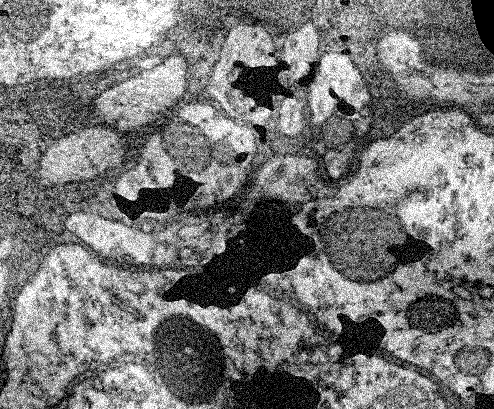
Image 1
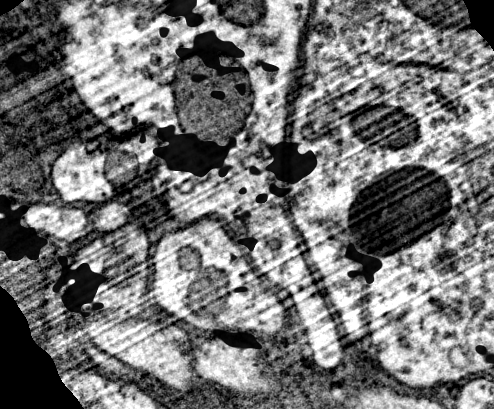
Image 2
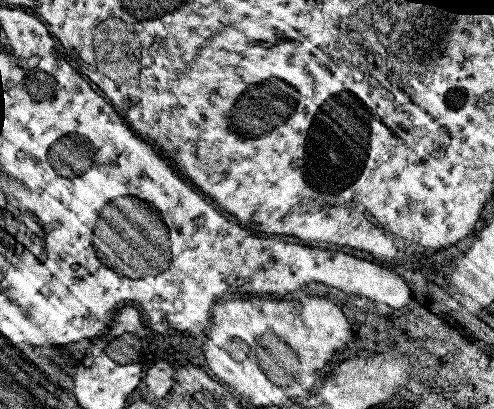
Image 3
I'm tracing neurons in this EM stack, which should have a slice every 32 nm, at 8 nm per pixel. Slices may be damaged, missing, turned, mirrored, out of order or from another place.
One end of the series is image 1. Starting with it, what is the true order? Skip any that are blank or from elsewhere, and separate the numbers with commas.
1, 3, 2

